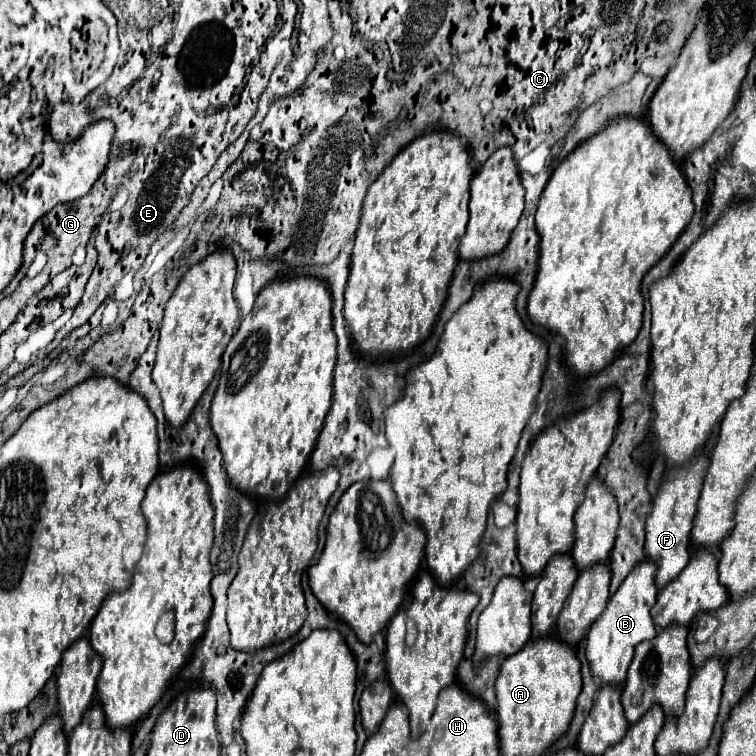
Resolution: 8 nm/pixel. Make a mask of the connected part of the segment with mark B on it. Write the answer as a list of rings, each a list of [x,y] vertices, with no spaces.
[[[644,560],[632,568],[632,572],[620,584],[618,592],[608,600],[608,606],[602,612],[602,616],[592,624],[588,632],[586,658],[592,676],[600,678],[604,686],[606,684],[624,686],[626,672],[634,656],[634,648],[642,640],[650,640],[656,636],[656,626],[650,618],[650,608],[654,606],[656,596],[658,596],[658,586],[654,582],[654,564],[650,560]]]

